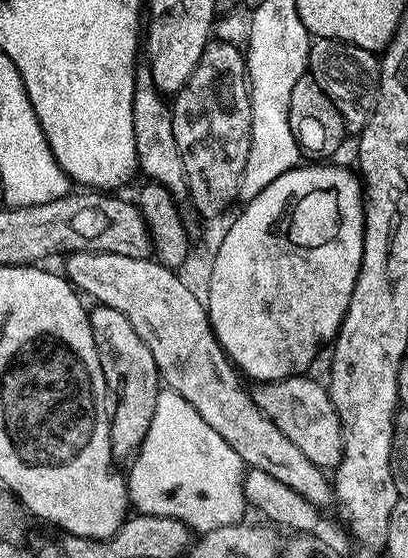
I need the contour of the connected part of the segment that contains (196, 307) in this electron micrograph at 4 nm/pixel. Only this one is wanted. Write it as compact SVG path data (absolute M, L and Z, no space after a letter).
M72 251L63 261L63 276L77 290L88 292L93 302L114 307L128 316L134 331L138 331L146 347L150 347L161 382L182 395L182 399L238 451L248 469L257 469L273 481L286 483L286 487L298 491L311 505L333 504L334 485L329 474L310 463L310 459L306 459L306 455L302 455L302 451L298 451L256 406L241 374L214 335L205 302L201 298L199 301L195 291L182 278L176 277L180 275L148 257L130 259L126 255Z

